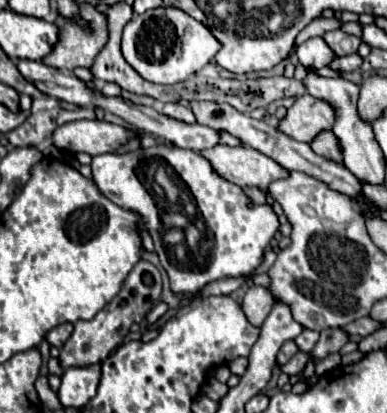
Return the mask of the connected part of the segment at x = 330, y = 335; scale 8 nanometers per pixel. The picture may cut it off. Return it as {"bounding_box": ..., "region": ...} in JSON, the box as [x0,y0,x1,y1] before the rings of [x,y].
{"bounding_box":[311,328,347,364],"region":[[[327,328],[321,332],[321,338],[319,342],[315,344],[315,348],[311,350],[311,358],[313,362],[317,364],[319,360],[323,360],[325,356],[333,354],[333,352],[339,352],[341,346],[347,342],[347,334],[339,328]]]}

